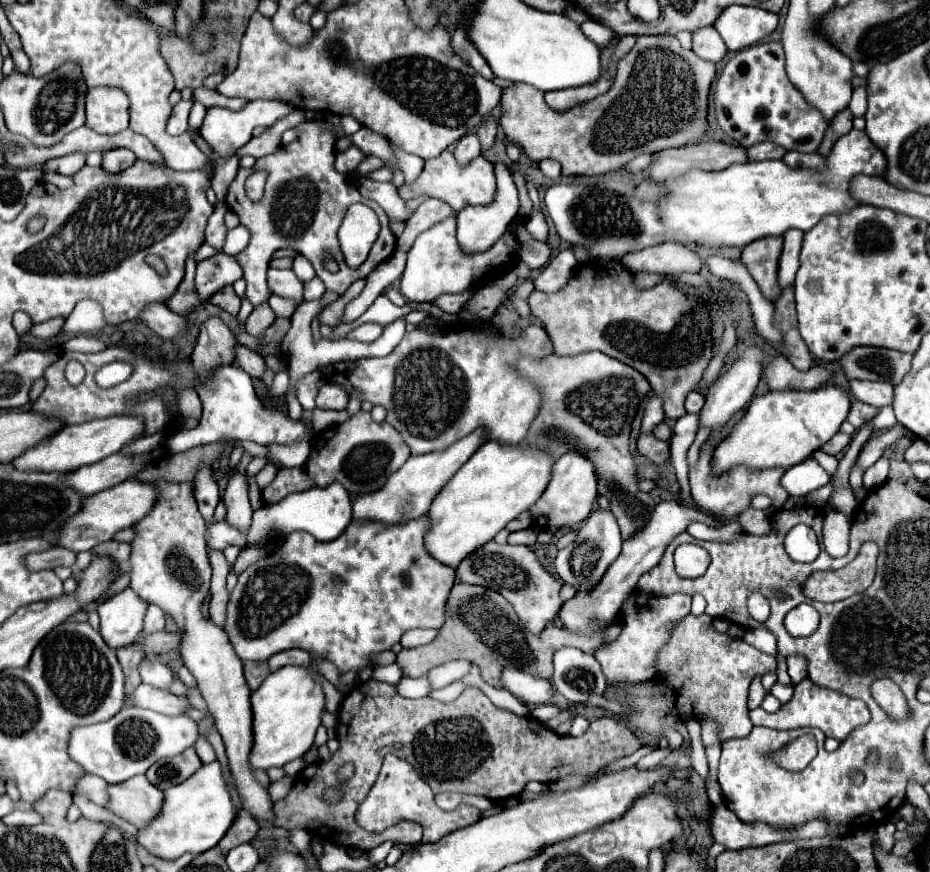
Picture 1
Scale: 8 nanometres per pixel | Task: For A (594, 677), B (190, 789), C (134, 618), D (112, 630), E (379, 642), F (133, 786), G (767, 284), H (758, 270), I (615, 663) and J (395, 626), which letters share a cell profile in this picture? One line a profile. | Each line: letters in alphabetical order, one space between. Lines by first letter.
A
B
C D
E J
F
G H
I

